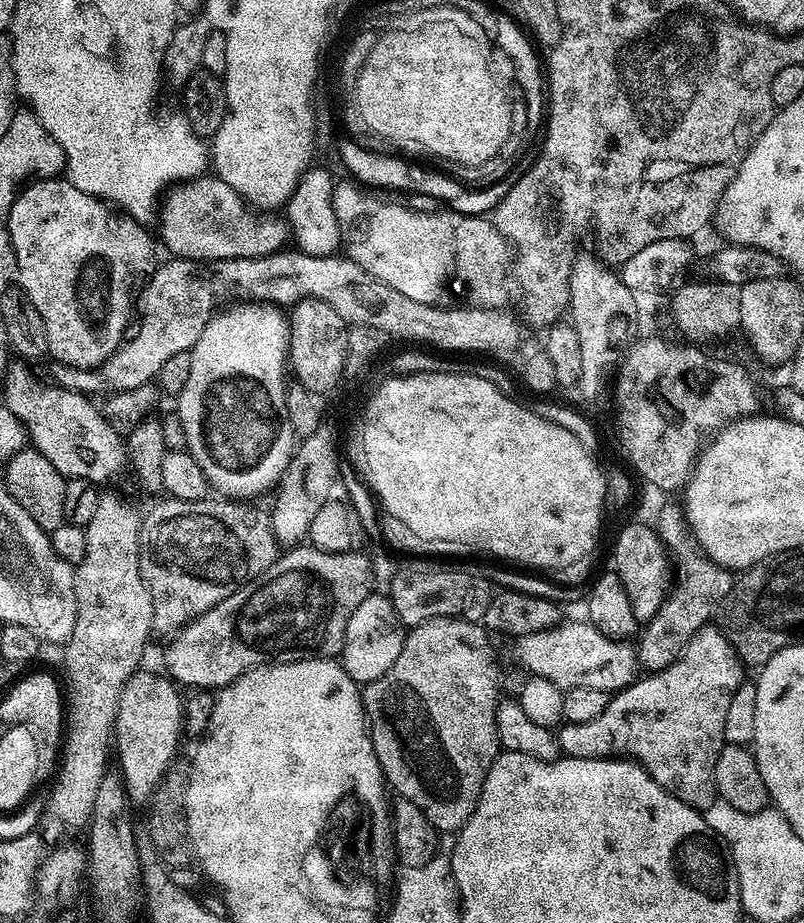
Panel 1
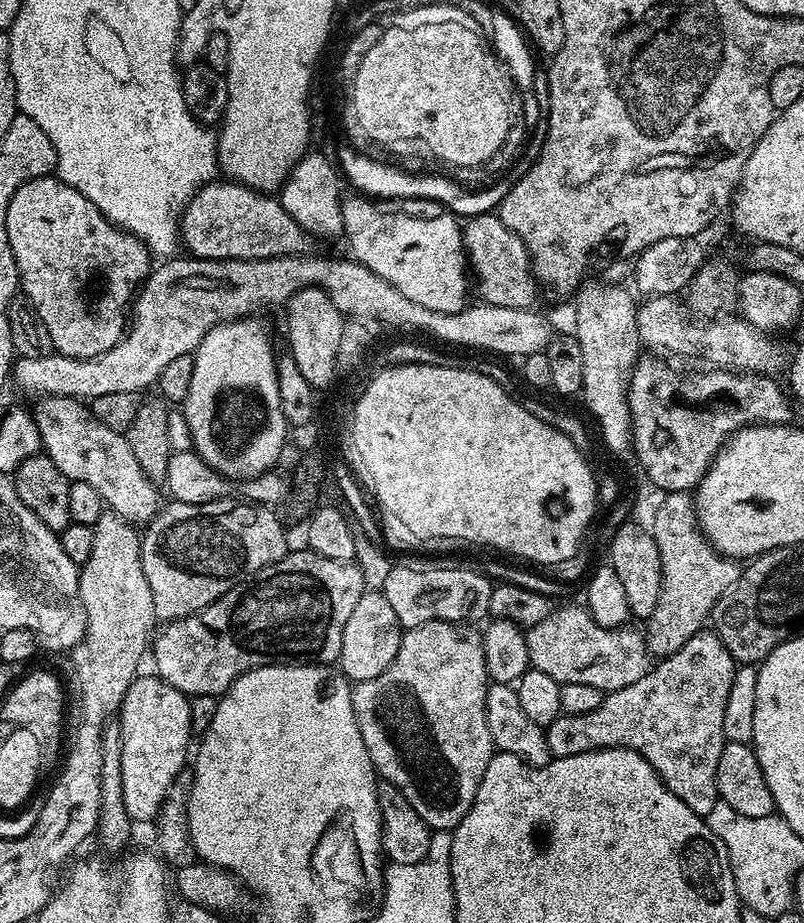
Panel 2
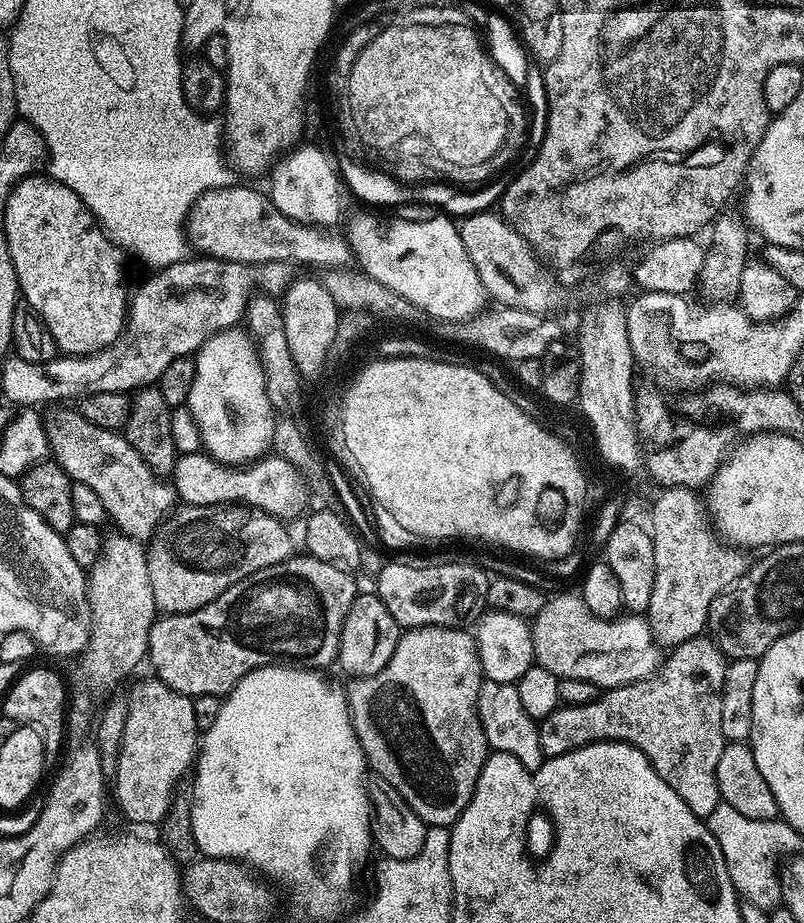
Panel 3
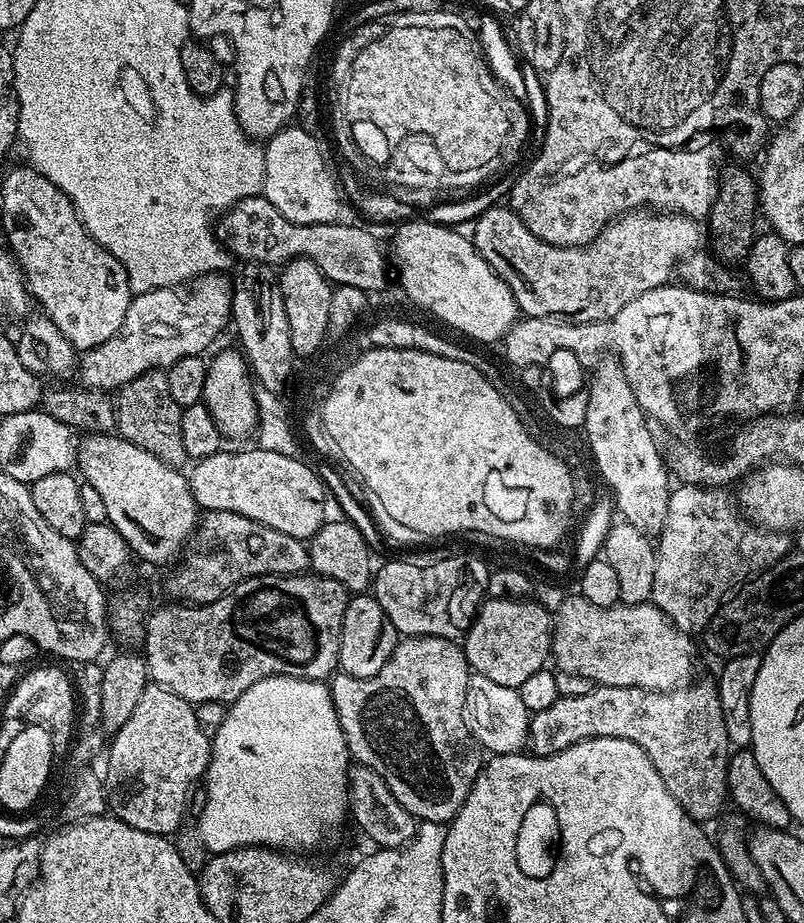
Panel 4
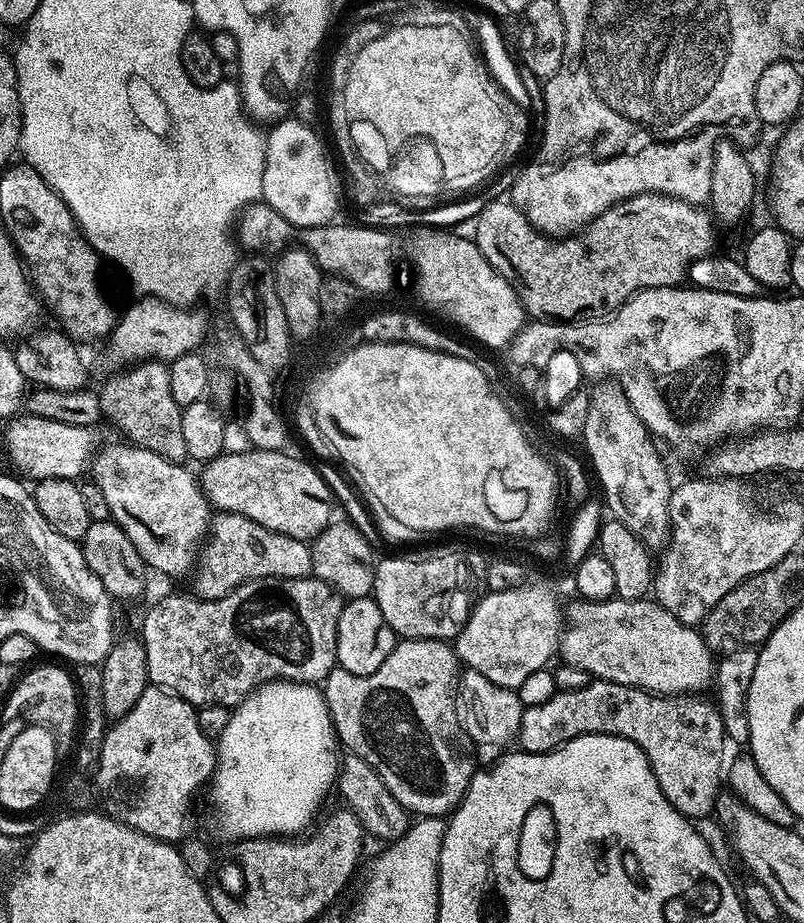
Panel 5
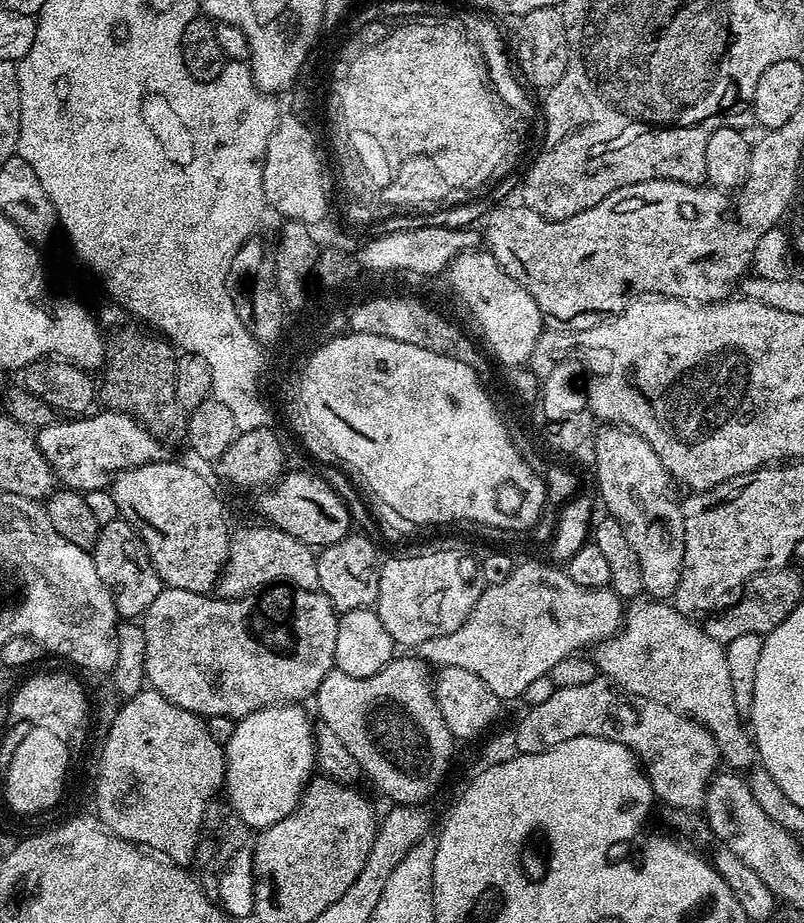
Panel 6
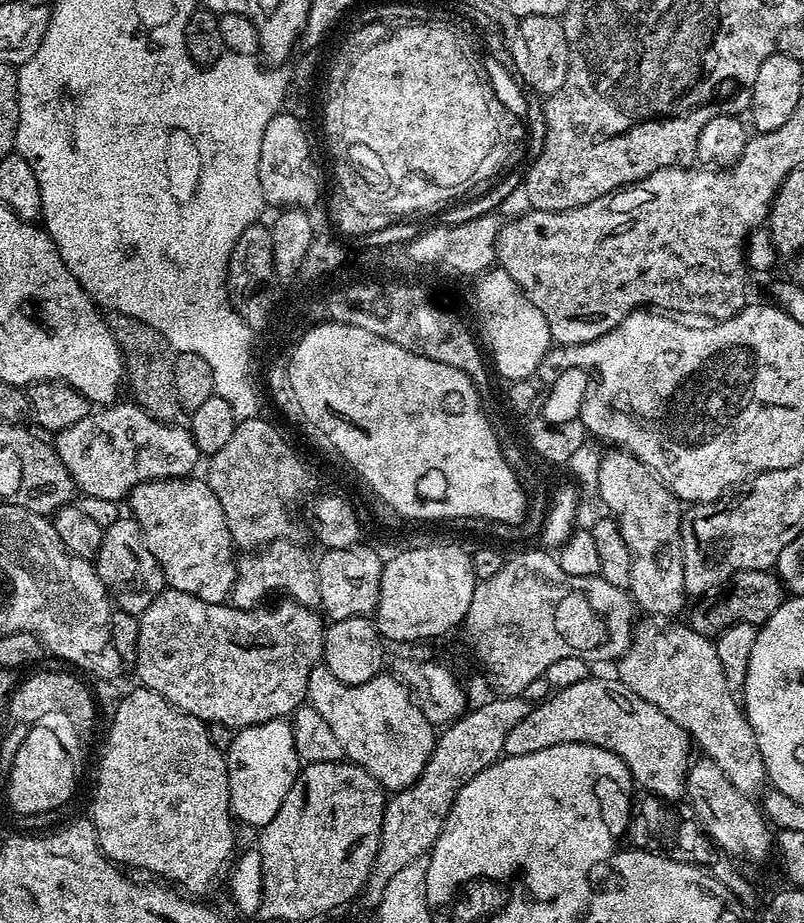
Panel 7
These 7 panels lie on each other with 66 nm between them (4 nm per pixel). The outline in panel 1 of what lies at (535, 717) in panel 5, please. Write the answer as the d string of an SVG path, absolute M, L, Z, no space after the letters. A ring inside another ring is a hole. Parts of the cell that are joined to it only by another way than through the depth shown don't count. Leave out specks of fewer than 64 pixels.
M719 627L699 628L672 665L661 672L641 675L628 687L621 688L609 699L606 710L602 710L594 722L565 723L558 732L561 753L591 760L627 758L639 764L654 782L658 782L658 786L682 802L699 805L699 800L707 801L713 795L714 762L718 762L718 754L726 743L726 710L730 707L730 698L734 698L740 685L745 683L744 671L746 668L740 655Z

